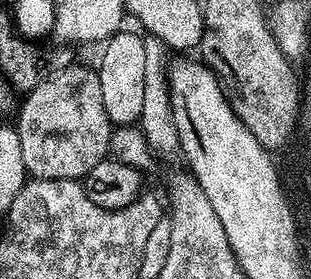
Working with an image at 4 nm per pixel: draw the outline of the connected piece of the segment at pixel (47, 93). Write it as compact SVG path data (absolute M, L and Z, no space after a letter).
M69 64L58 72L50 71L39 86L24 93L25 100L16 109L17 137L19 150L23 150L23 166L26 173L35 180L69 180L80 181L94 166L110 155L109 137L113 134L114 125L111 123L107 110L104 108L102 87L98 73L91 67L84 68L81 64Z

